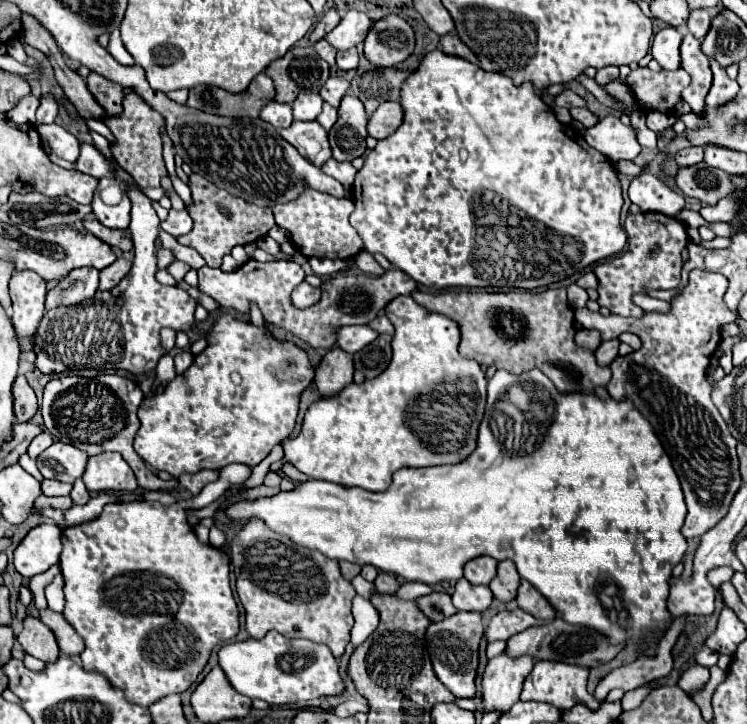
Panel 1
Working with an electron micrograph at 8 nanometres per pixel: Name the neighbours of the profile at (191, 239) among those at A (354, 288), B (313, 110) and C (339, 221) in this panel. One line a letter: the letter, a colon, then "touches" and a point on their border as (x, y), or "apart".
A: touches (212, 266)
B: apart
C: touches (273, 215)

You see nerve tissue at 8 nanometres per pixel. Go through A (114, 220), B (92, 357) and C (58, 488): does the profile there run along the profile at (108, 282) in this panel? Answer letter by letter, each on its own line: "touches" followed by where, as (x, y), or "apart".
A: apart
B: touches (120, 281)
C: apart

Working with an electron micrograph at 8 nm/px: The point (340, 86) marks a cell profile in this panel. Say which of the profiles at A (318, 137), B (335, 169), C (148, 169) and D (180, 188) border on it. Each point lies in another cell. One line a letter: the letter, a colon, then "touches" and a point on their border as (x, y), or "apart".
A: apart
B: apart
C: apart
D: apart

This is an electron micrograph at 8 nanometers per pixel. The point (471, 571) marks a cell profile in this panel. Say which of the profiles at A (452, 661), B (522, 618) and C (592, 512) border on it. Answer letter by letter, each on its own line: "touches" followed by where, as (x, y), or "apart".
A: apart
B: apart
C: touches (478, 556)

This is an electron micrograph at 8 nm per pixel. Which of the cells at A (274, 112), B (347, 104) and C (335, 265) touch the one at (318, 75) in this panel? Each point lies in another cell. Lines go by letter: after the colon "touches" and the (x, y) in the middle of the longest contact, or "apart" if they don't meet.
A: touches (282, 102)
B: apart
C: apart

